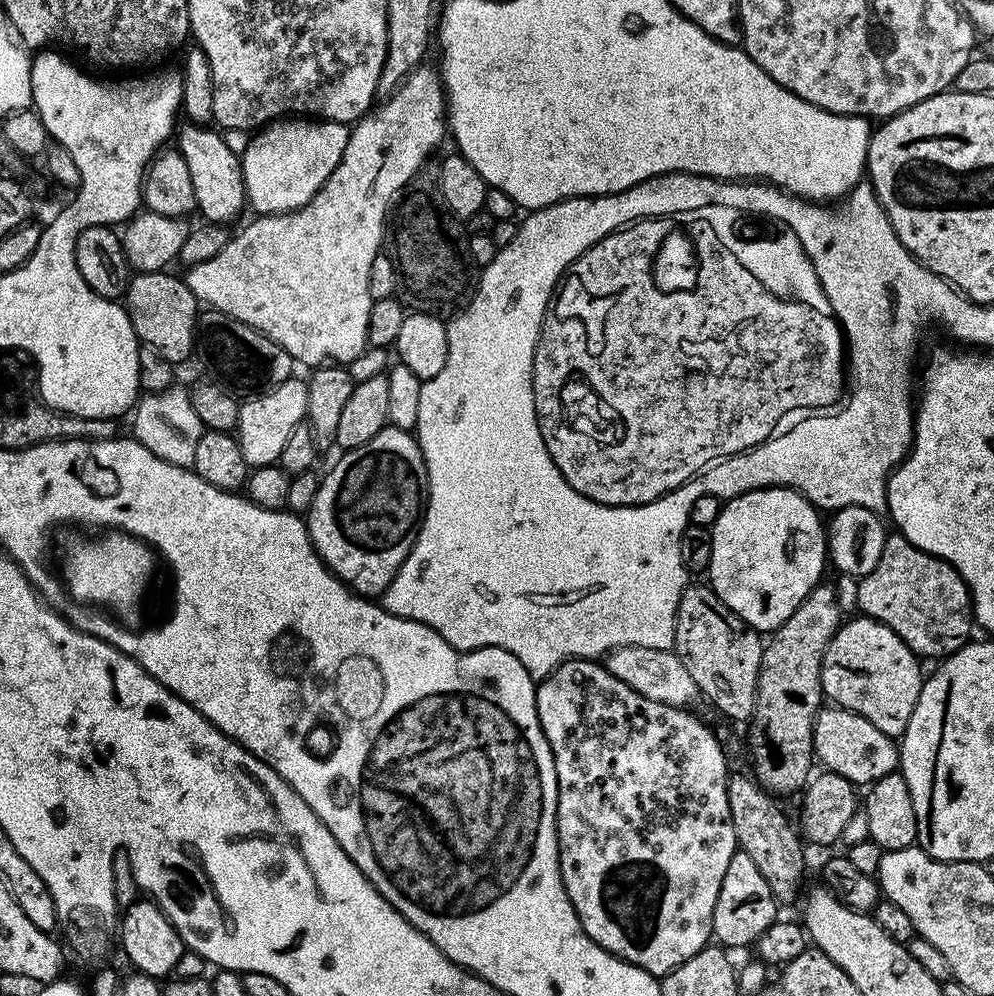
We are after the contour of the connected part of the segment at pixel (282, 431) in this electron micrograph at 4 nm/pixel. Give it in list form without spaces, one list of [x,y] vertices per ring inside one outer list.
[[[294,379],[282,382],[271,392],[253,395],[252,400],[244,400],[240,405],[240,420],[236,424],[234,432],[240,442],[240,449],[246,458],[246,462],[253,469],[275,465],[282,454],[282,446],[286,446],[286,438],[290,438],[290,433],[298,425],[305,423],[308,414],[308,385],[302,381]]]

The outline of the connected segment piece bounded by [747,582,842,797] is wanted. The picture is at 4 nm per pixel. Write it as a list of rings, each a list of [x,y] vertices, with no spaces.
[[[821,582],[812,587],[812,593],[786,618],[784,625],[767,637],[758,674],[756,705],[747,728],[748,752],[756,771],[752,771],[754,779],[769,794],[780,797],[799,793],[810,779],[814,765],[812,725],[822,711],[820,700],[825,699],[820,660],[841,623],[836,588]]]

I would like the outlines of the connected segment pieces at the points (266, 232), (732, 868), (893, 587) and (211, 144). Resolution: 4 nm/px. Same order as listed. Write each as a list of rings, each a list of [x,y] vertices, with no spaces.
[[[419,66],[399,85],[394,92],[383,102],[377,103],[367,116],[351,125],[346,142],[346,150],[330,178],[306,202],[301,208],[296,208],[293,212],[277,212],[275,214],[260,214],[255,217],[253,224],[248,224],[240,233],[233,235],[228,244],[216,257],[209,261],[200,262],[187,269],[186,283],[190,290],[196,295],[197,301],[208,303],[209,309],[224,312],[232,316],[238,322],[248,324],[251,328],[257,328],[262,334],[266,334],[278,346],[282,346],[292,356],[292,359],[306,362],[311,366],[324,366],[329,362],[335,362],[340,366],[347,366],[352,360],[362,355],[364,350],[369,347],[368,343],[368,323],[370,322],[370,310],[372,309],[372,295],[370,294],[370,266],[376,256],[381,255],[382,245],[385,243],[384,222],[388,218],[388,210],[392,207],[392,201],[409,187],[412,175],[424,164],[424,159],[446,140],[446,89],[442,83],[442,76],[439,71],[432,68]]]
[[[737,850],[730,858],[730,866],[726,866],[726,874],[722,878],[722,890],[718,890],[718,902],[714,906],[712,919],[713,937],[725,949],[744,948],[755,945],[759,936],[778,920],[778,903],[771,893],[766,879],[762,878],[757,864],[750,855]]]
[[[899,534],[885,535],[882,558],[870,574],[859,577],[856,604],[863,615],[881,620],[917,657],[943,658],[973,639],[972,593],[953,564],[931,556]]]
[[[191,122],[185,125],[185,128],[181,127],[178,132],[178,151],[182,158],[186,158],[190,182],[194,182],[196,212],[204,215],[202,217],[207,223],[227,225],[228,220],[234,219],[243,208],[246,208],[244,165],[241,157],[236,156],[234,150],[230,150],[230,146],[226,146],[219,131],[211,132],[211,127]]]

